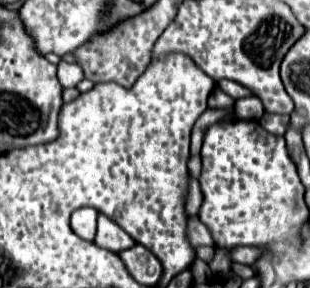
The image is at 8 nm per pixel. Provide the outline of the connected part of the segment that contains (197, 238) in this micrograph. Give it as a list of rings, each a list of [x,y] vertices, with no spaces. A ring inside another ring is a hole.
[[[197,216],[188,218],[187,236],[191,239],[193,247],[197,247],[197,245],[214,246],[210,231]]]

